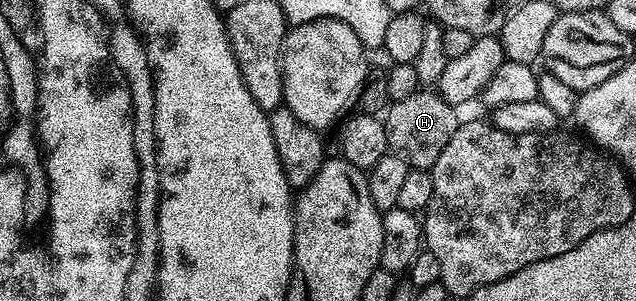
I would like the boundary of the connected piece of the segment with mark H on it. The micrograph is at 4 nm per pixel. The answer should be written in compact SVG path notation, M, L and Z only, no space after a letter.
M420 88L405 100L391 102L386 107L383 127L387 133L387 148L390 153L401 156L413 170L430 170L431 165L441 156L445 144L461 124L460 111L450 106L439 93L431 88Z

